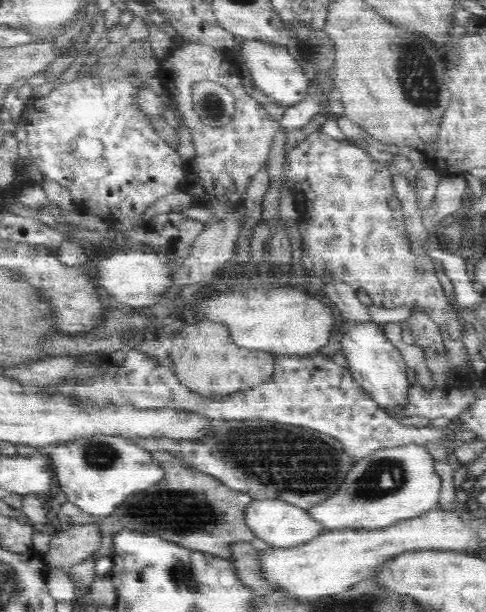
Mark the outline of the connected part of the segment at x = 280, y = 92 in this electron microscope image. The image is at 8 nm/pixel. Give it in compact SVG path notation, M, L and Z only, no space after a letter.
M239 41L238 46L244 57L245 66L248 67L262 99L271 100L283 107L290 108L303 102L310 94L311 87L303 68L285 48L257 41Z

